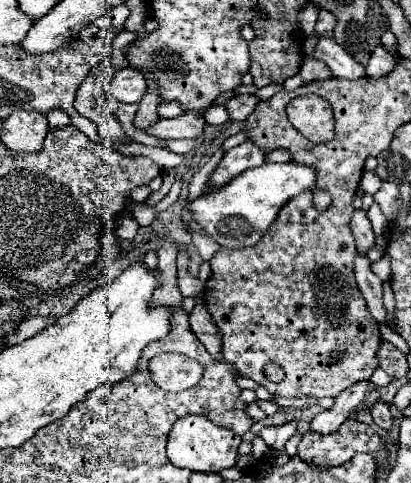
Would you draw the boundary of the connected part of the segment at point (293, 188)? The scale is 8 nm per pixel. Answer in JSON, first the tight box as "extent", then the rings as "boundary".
{"extent":[190,161,316,249],"boundary":[[[296,161],[264,163],[238,175],[236,179],[232,179],[230,185],[222,187],[218,193],[216,191],[204,193],[190,205],[190,211],[194,215],[194,221],[198,221],[202,229],[216,243],[228,249],[240,249],[256,245],[276,219],[278,211],[292,197],[310,191],[314,187],[316,187],[316,169],[310,165],[300,165]]]}

